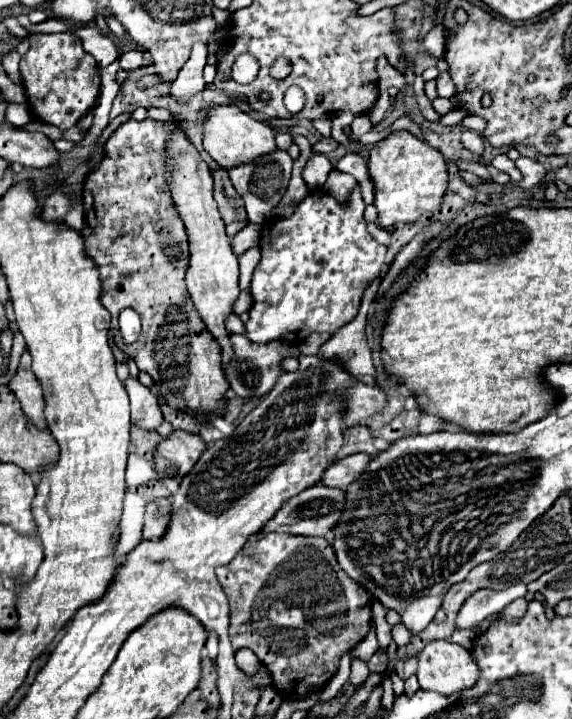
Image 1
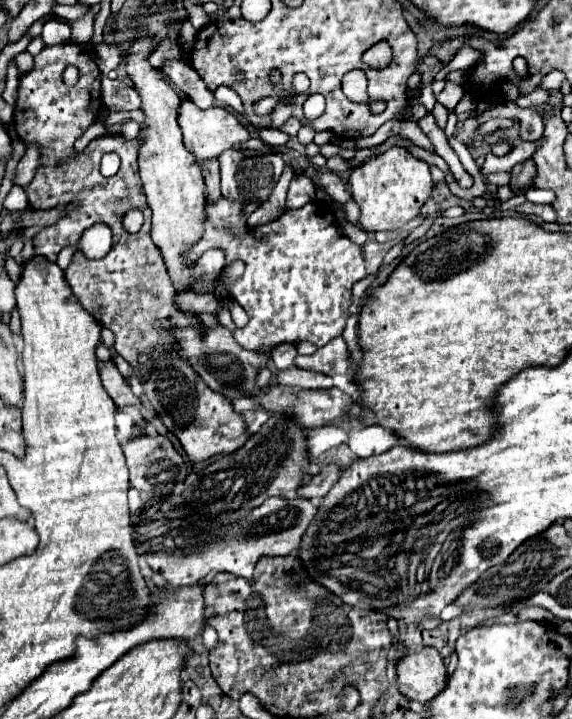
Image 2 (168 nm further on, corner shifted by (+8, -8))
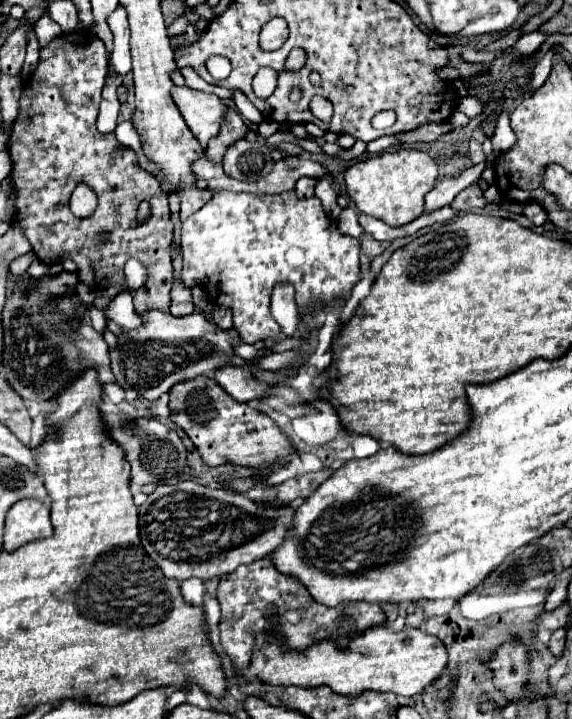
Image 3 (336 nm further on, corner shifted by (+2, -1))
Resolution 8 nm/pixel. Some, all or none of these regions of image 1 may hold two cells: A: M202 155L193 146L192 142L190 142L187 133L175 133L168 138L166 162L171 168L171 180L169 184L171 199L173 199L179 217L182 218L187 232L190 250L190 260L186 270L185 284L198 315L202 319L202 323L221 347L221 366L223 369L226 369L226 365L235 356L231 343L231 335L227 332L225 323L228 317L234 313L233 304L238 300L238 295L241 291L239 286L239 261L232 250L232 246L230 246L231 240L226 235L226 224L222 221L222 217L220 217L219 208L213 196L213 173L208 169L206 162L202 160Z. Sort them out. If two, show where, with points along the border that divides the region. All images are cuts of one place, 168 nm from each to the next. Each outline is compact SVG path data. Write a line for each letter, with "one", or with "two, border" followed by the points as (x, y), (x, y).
A: one

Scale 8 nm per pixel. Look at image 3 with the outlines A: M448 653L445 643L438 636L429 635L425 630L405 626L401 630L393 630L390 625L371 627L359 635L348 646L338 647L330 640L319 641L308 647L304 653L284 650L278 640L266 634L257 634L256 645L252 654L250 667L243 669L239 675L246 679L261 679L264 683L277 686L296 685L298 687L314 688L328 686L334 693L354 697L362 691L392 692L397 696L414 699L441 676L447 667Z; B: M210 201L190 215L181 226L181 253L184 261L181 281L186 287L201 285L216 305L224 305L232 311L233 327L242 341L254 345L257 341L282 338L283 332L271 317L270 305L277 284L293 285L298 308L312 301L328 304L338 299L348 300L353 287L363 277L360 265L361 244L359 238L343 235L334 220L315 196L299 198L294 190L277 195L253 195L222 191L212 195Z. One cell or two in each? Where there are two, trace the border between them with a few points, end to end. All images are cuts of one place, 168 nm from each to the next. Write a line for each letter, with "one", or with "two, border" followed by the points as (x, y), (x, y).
A: one
B: one

